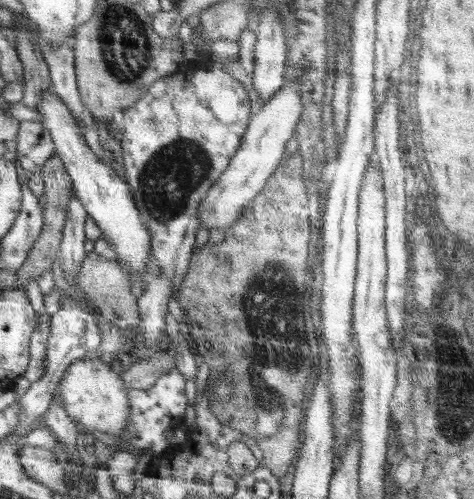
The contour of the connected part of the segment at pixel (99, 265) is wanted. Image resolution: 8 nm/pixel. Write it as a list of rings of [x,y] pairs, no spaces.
[[[93,251],[87,253],[76,275],[76,285],[84,289],[86,299],[93,305],[97,305],[101,315],[107,317],[109,321],[113,321],[119,329],[131,329],[141,323],[138,314],[138,297],[131,288],[129,277],[115,259],[107,259]]]

